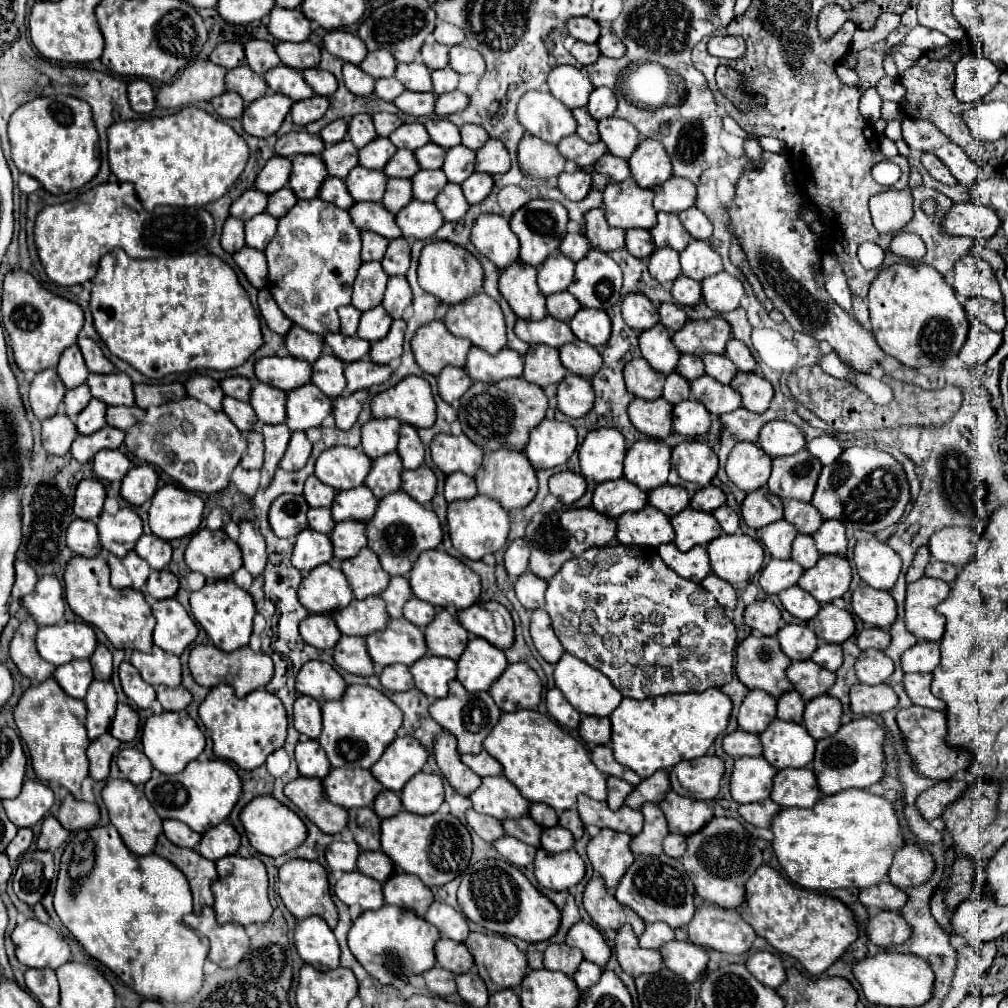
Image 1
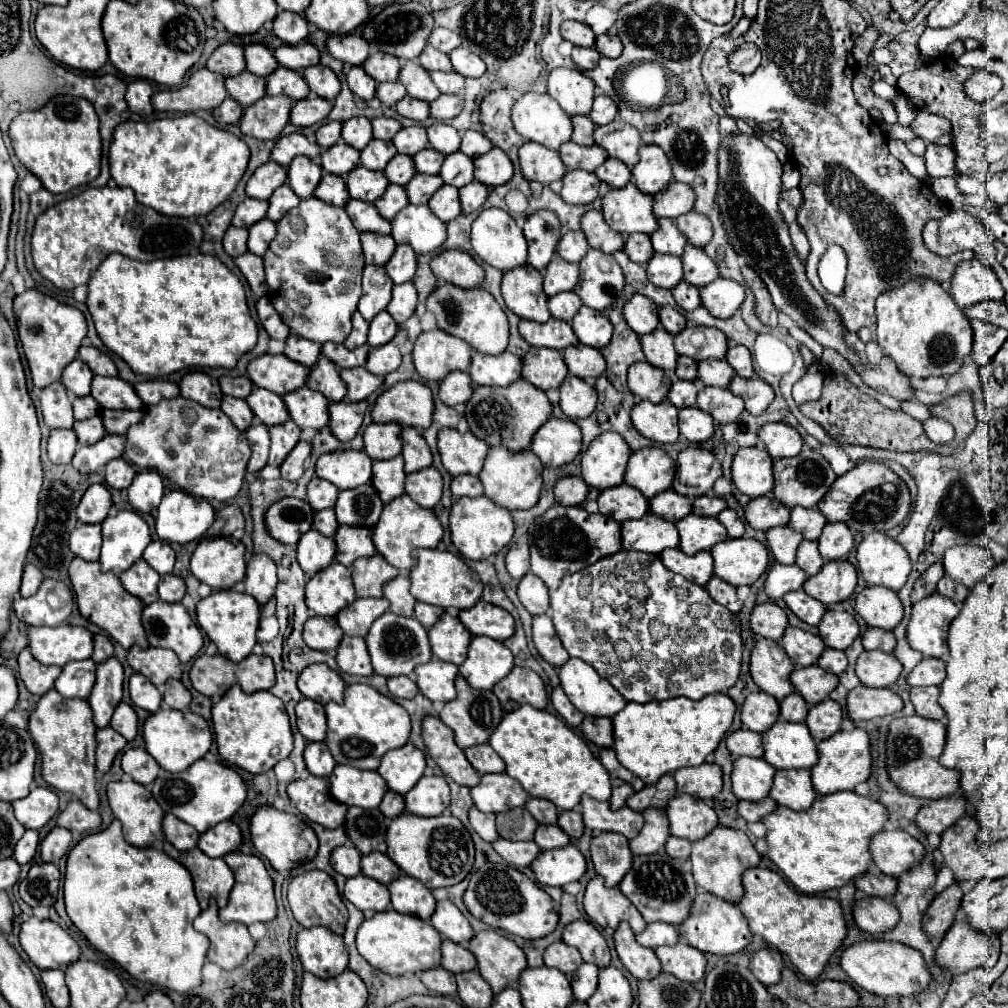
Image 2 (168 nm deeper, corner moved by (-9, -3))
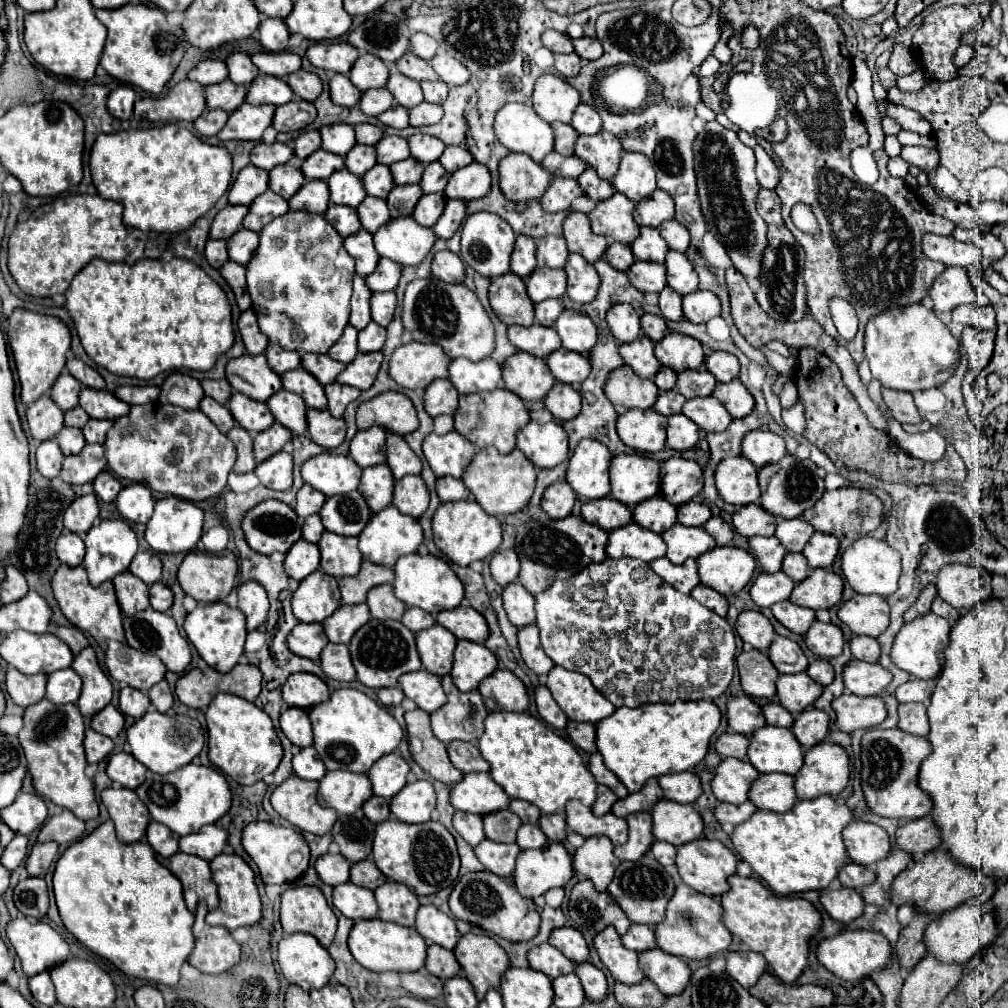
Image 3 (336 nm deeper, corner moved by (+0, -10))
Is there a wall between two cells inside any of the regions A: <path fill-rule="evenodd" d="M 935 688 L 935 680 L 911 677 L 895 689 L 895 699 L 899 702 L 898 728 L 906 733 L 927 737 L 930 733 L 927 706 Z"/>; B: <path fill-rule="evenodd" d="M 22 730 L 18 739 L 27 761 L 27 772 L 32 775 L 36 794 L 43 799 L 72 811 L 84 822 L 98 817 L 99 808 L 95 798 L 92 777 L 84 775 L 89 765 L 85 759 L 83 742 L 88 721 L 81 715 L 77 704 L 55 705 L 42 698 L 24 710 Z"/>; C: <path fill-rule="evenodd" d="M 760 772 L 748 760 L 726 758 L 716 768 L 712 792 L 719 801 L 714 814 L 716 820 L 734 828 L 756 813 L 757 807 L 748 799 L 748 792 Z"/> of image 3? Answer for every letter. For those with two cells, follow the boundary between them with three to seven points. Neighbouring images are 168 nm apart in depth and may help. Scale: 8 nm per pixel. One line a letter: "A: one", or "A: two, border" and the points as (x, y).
A: two, border (899, 704), (902, 702), (918, 701), (927, 705)
B: one
C: two, border (749, 800), (737, 804), (719, 802)

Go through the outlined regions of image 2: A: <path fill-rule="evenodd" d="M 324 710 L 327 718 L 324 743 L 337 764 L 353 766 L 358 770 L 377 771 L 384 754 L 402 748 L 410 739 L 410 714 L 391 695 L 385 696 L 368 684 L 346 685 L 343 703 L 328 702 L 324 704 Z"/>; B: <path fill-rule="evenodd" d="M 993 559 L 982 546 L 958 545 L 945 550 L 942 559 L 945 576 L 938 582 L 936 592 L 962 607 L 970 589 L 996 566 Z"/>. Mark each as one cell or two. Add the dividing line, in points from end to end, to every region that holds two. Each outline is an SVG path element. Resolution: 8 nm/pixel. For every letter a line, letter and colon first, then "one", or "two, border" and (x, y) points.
A: one
B: two, border (945, 575), (954, 581), (962, 583), (969, 589)

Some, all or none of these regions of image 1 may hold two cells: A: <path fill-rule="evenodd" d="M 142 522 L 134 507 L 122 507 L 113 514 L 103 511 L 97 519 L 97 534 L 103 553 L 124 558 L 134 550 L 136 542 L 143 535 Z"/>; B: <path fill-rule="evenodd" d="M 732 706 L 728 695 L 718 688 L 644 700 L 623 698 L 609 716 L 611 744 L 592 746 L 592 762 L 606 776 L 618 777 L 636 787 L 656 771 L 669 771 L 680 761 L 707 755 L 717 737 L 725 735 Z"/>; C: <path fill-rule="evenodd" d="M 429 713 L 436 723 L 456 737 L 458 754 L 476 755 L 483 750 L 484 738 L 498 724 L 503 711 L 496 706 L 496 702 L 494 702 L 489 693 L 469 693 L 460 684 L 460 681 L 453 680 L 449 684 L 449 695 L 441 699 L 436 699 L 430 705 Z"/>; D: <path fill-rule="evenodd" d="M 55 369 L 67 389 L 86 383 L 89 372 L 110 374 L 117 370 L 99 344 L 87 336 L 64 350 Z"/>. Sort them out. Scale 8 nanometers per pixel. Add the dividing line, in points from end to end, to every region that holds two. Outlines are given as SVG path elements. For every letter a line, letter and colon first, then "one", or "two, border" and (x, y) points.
A: one
B: two, border (610, 745), (614, 758), (624, 766), (631, 768), (642, 779)
C: one
D: two, border (77, 344), (85, 366), (89, 371)

